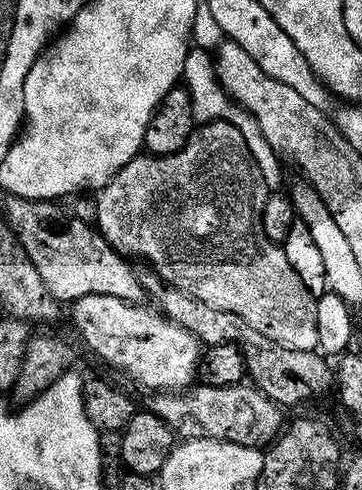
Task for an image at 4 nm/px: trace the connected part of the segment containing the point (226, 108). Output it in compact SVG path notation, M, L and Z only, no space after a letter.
M191 47L186 60L183 62L182 80L188 91L191 92L192 107L194 108L196 120L202 124L214 121L225 121L234 124L242 132L242 136L245 137L246 146L249 148L251 155L254 156L255 162L263 174L264 183L270 190L279 189L282 182L281 165L283 163L279 155L273 152L270 144L266 142L266 138L262 135L262 130L258 122L254 120L254 116L229 98L228 93L217 79L213 55L202 48Z

